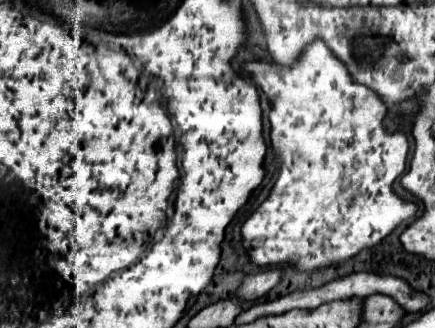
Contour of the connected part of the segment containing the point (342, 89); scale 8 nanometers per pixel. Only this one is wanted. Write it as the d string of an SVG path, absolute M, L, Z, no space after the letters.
M322 40L312 42L292 68L266 62L248 62L244 68L252 72L270 98L270 140L280 160L284 160L280 170L284 180L274 184L268 200L242 224L244 246L256 266L290 262L298 270L320 270L356 256L362 248L376 246L400 222L414 216L416 206L398 198L392 190L392 182L402 176L406 166L406 134L384 130L386 104L366 86L352 82L344 62L334 58Z

